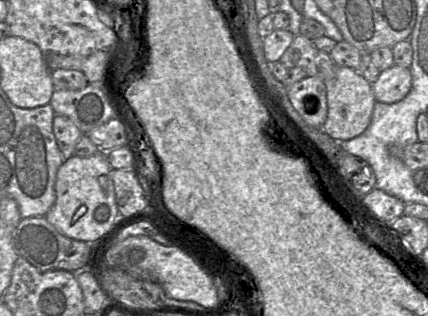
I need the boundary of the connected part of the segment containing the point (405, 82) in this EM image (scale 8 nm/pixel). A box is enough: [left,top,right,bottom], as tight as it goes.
[372,64,412,103]

